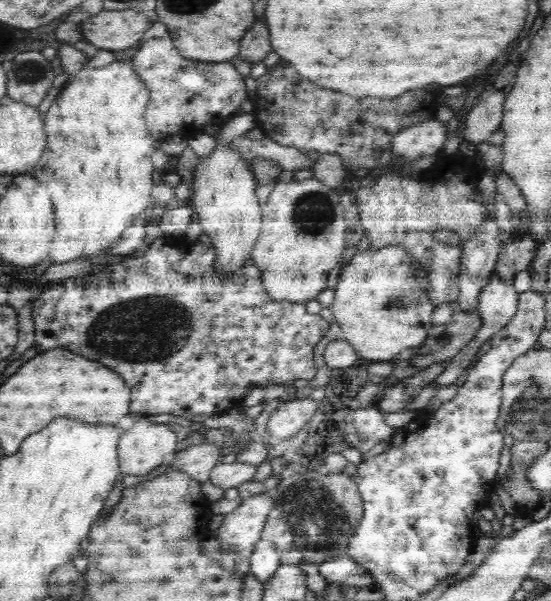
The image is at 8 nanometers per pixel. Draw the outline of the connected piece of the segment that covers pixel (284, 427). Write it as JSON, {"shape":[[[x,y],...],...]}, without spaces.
{"shape":[[[309,396],[283,402],[271,413],[266,431],[270,433],[274,442],[292,439],[309,423],[318,406],[318,402],[310,399]]]}

